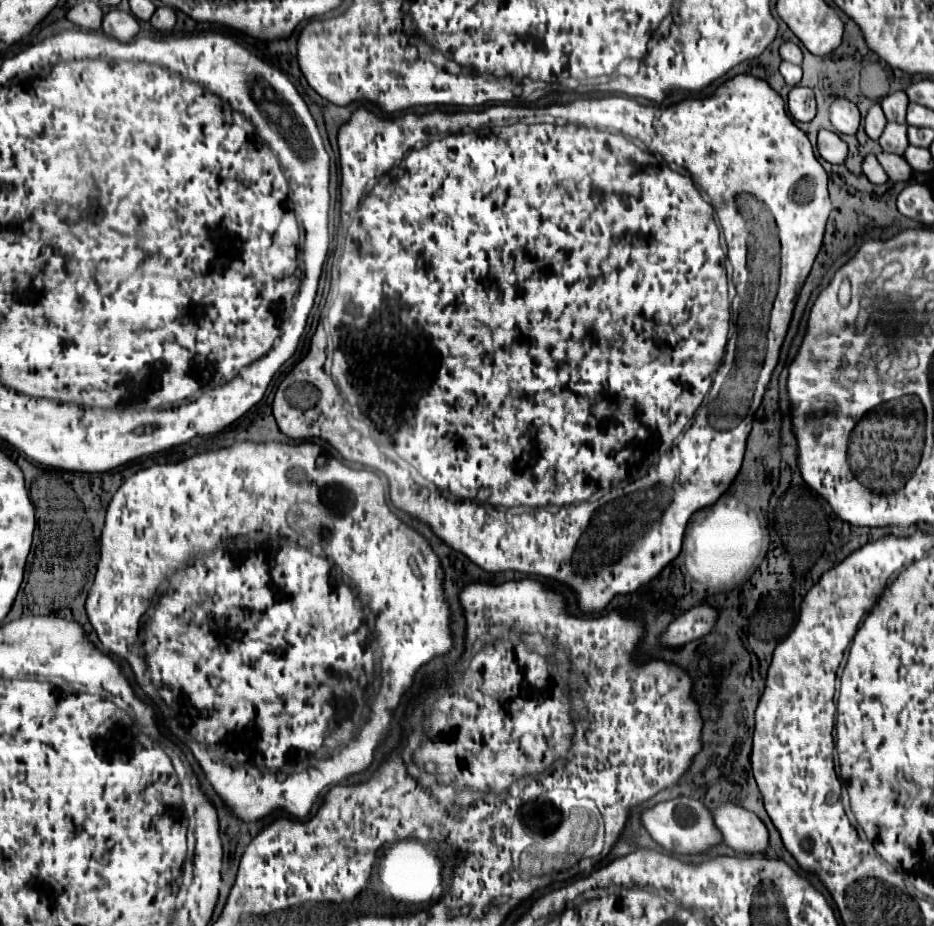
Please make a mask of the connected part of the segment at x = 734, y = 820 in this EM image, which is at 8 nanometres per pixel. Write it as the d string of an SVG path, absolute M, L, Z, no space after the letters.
M719 804L713 810L713 816L717 828L727 840L727 846L731 846L735 852L747 856L767 852L769 832L767 826L757 818L757 814L737 804Z

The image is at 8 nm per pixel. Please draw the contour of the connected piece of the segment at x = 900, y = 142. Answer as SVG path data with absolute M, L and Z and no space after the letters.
M889 122L885 132L883 132L883 136L879 138L879 144L881 144L881 148L885 152L893 152L893 154L903 156L903 152L909 146L909 142L907 142L907 126Z

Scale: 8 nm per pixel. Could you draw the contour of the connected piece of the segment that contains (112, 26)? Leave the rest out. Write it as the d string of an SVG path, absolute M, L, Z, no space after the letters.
M113 8L103 18L103 32L119 42L129 42L137 36L139 24L137 18L129 12L121 12L119 8Z

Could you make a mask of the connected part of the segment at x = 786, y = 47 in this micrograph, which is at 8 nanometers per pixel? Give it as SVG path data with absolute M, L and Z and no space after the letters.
M785 42L785 44L781 44L779 54L781 54L781 58L783 58L783 60L793 62L793 64L801 64L801 60L803 60L801 48L799 48L797 44L793 44L793 42Z

